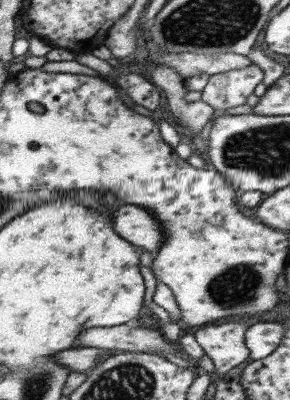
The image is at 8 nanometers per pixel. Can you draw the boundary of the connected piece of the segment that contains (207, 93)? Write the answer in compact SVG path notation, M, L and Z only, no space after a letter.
M254 63L243 68L211 74L200 92L201 99L215 111L248 104L254 87L263 79L262 71Z

